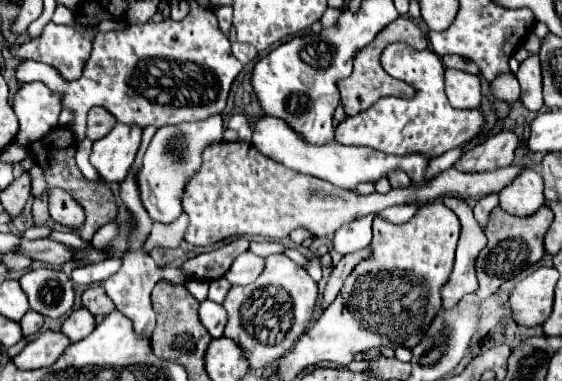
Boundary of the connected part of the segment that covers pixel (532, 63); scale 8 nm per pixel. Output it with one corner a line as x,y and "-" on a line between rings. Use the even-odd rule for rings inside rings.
536,54
528,56
518,72
516,72
516,78
520,82
520,88
522,88
522,98
520,102
532,110
532,112
538,112
542,106
544,106
544,100
542,100
542,74
540,74
540,58

